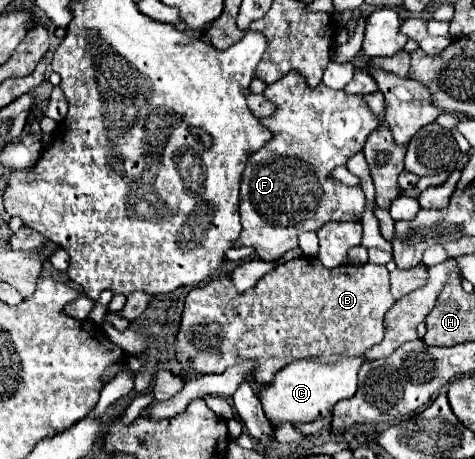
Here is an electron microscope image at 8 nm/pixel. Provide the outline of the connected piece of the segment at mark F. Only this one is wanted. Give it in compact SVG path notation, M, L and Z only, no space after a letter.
M296 72L284 76L282 80L268 84L264 94L270 102L276 102L276 112L270 118L262 118L262 124L268 126L274 136L258 152L254 152L244 168L240 182L240 216L242 216L242 234L238 246L254 246L258 256L266 262L278 260L288 250L298 246L298 234L308 230L318 230L326 220L360 220L364 208L364 196L358 186L344 186L330 178L330 172L338 164L346 164L356 150L364 148L364 142L372 130L380 126L382 120L374 120L362 104L362 96L346 94L344 90L332 90L324 84L310 90L302 84Z

